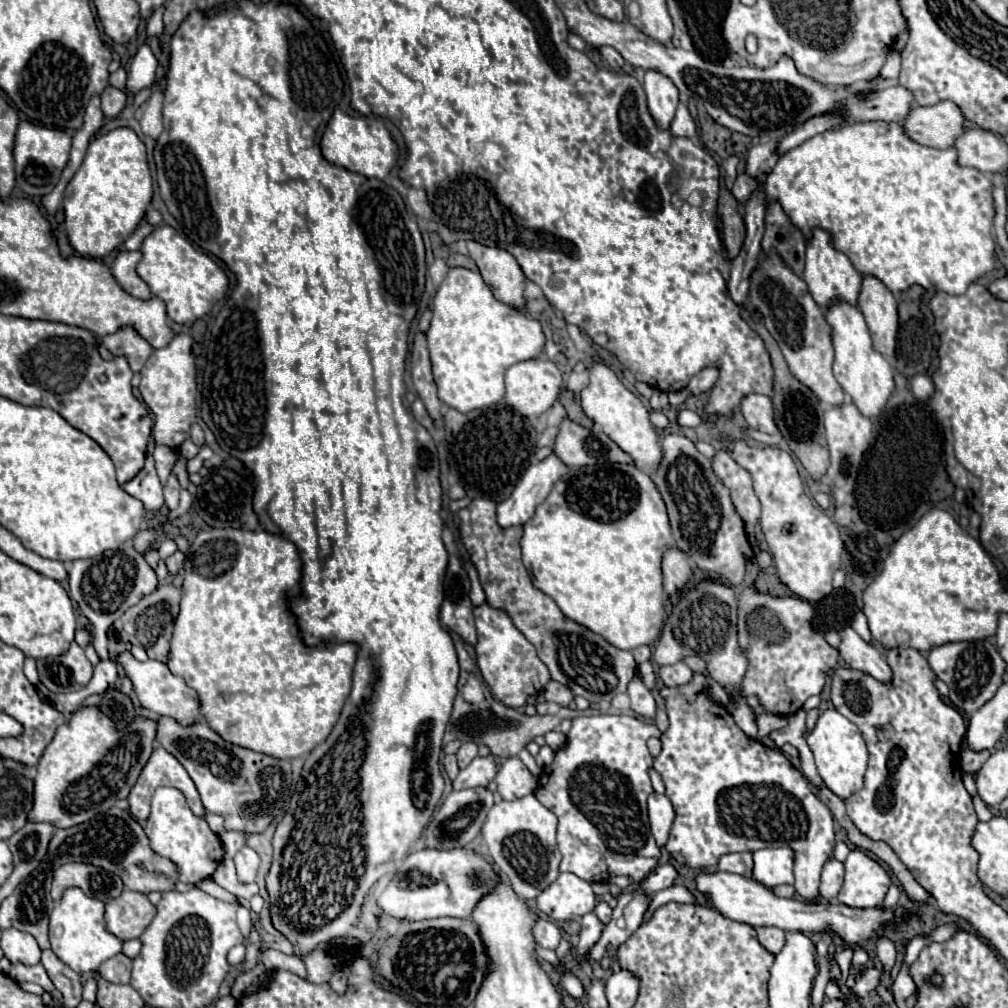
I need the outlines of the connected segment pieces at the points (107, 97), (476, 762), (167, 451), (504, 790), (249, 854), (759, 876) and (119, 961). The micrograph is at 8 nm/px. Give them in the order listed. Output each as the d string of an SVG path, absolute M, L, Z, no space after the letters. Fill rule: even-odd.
M111 85L101 93L101 111L105 113L105 117L117 117L123 111L125 103L127 95Z
M493 755L475 757L465 769L459 771L459 777L453 781L453 789L471 789L471 787L487 787L491 777L497 773Z
M155 447L153 457L155 457L155 467L157 467L157 473L159 473L159 479L161 479L161 483L165 483L177 455L175 455L175 451L171 451L171 447Z
M511 757L503 761L503 767L499 769L495 781L497 781L497 793L501 795L501 799L507 799L507 801L525 797L533 793L537 787L535 777L519 757Z
M243 847L235 855L235 867L237 867L237 877L243 883L251 883L255 879L257 867L259 867L259 855L251 847Z
M779 847L779 849L763 849L763 851L755 851L753 853L753 879L763 883L765 887L773 887L773 885L793 885L793 855L791 851L787 851L787 847Z
M123 953L111 957L109 961L101 963L95 973L99 973L103 979L111 983L129 983L131 977L131 959L127 959Z

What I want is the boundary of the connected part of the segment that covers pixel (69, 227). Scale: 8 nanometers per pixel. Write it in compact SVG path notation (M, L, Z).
M117 127L89 143L87 155L65 189L65 231L79 255L103 257L121 247L145 217L153 197L153 179L145 145L129 127Z

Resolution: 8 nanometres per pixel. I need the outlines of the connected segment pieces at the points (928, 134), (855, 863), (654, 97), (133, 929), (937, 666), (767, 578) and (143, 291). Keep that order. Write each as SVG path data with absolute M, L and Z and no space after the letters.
M943 101L933 107L913 107L905 119L909 137L935 149L953 147L965 129L965 117L953 101Z
M853 849L845 859L845 883L837 899L849 907L877 907L889 885L889 873L865 851Z
M649 69L645 73L643 87L647 93L647 105L649 105L651 115L655 117L659 127L667 129L673 115L675 115L677 103L679 103L677 87L673 85L673 81L667 75L653 71L653 69Z
M123 891L105 907L107 929L119 939L137 939L157 915L155 905L139 891Z
M965 641L965 643L947 643L941 647L933 647L929 657L927 657L931 669L935 675L949 685L949 699L955 707L965 711L967 715L973 715L983 703L987 703L999 685L1003 683L1003 673L1005 673L1005 661L1001 659L997 647L987 641Z
M763 571L755 579L755 589L759 593L769 593L773 597L785 597L785 595L789 595L787 587L783 587L783 583L779 583L779 579L775 575L769 575L769 573L763 573Z
M119 251L119 255L113 261L113 275L117 279L117 283L133 297L139 299L149 299L151 291L147 287L147 283L137 275L135 267L141 261L141 251Z

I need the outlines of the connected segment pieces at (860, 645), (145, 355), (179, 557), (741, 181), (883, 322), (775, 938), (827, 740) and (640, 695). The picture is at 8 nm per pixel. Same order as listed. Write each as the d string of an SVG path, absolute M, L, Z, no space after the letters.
M845 627L841 631L841 639L843 641L841 641L839 653L851 669L863 671L875 677L879 683L891 683L893 673L883 653L879 653L873 645L865 643L851 627Z
M125 327L113 335L105 335L101 339L101 345L107 347L113 357L119 357L119 355L127 357L129 367L135 373L141 371L141 367L153 353L153 347L141 335L137 335L133 327Z
M175 551L169 559L165 559L165 565L167 565L167 569L169 569L171 575L175 575L175 573L181 571L181 567L183 567L183 559L185 559L185 555L183 555L181 551Z
M743 171L737 175L737 181L733 185L733 195L745 203L747 195L751 195L751 187L755 187L755 183L751 183L751 179L747 179L747 175L743 175Z
M863 275L861 293L857 307L865 315L867 327L873 337L873 347L885 357L895 357L895 337L897 337L897 301L893 293L871 275Z
M753 927L759 943L771 953L777 955L783 949L783 931L779 927Z
M827 709L819 715L813 731L807 735L809 749L815 755L817 771L823 779L823 783L841 799L851 797L863 787L863 775L867 769L867 747L863 741L861 731L843 717L837 709Z
M639 673L631 679L631 683L627 687L627 693L631 697L631 709L635 713L639 713L645 719L653 719L655 717L655 699L653 699L651 691L643 685Z

